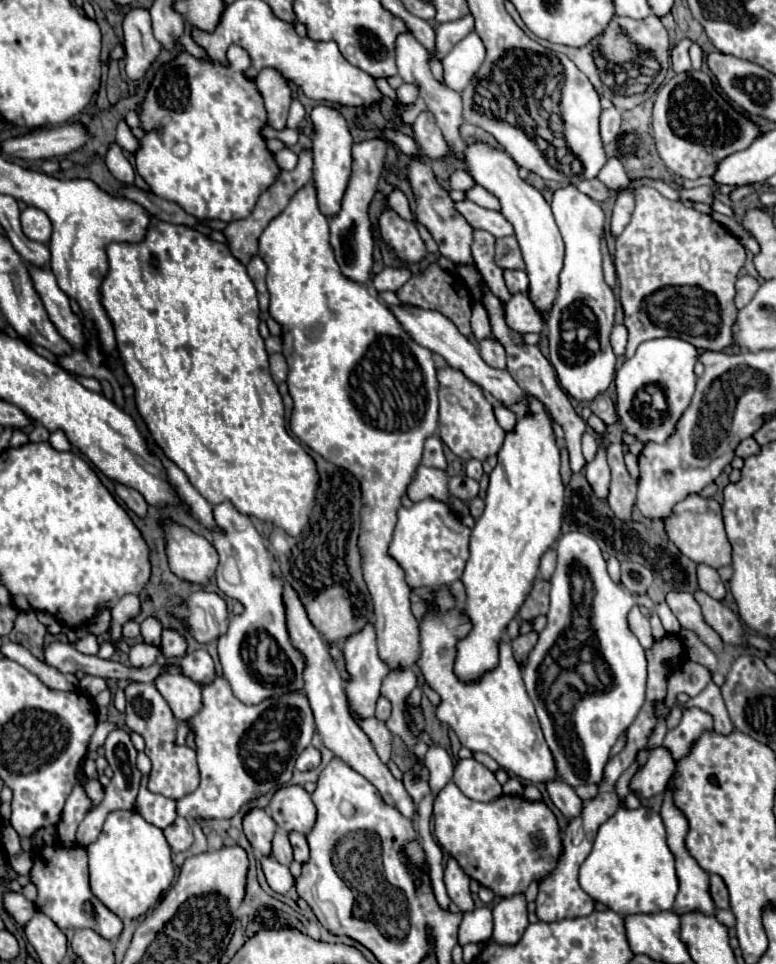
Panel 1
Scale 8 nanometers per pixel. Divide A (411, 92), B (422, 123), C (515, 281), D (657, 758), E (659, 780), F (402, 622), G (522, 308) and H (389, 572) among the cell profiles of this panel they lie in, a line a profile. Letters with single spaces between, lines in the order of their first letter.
A
B
C
D E
F H
G

